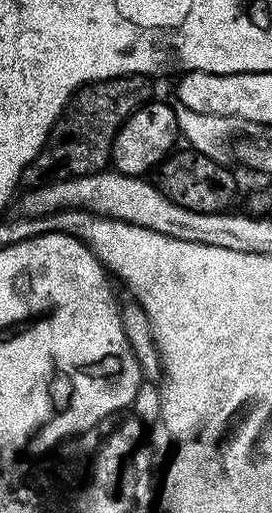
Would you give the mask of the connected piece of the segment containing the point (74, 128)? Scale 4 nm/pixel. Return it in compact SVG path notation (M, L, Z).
M123 74L120 78L102 78L99 82L88 82L78 91L63 117L55 123L47 145L23 169L22 185L32 188L48 180L108 169L117 132L125 124L125 120L133 116L133 112L152 101L151 82L152 79L146 74Z

